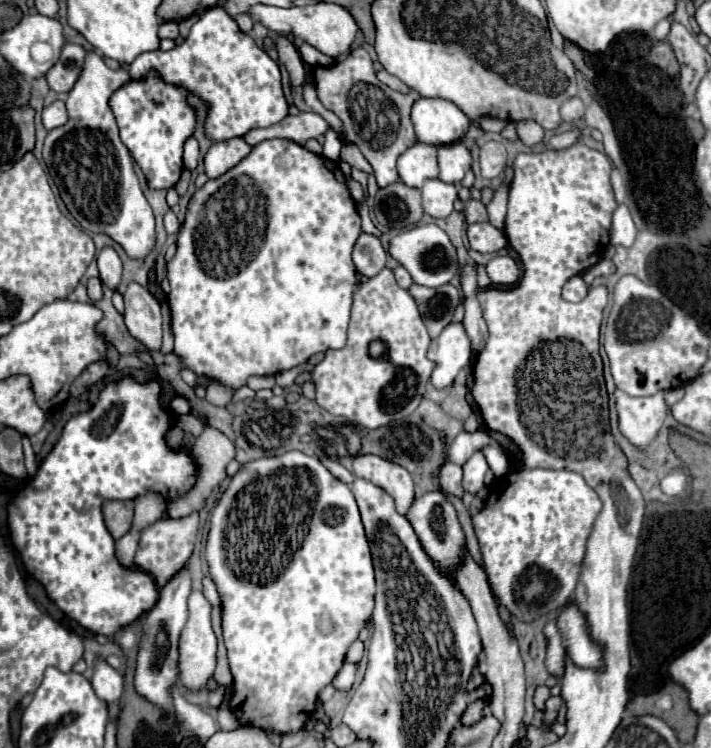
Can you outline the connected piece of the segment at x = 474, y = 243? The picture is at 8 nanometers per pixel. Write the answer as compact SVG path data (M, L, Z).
M490 223L468 225L468 241L470 241L470 247L480 253L496 253L508 245L504 231L492 227Z

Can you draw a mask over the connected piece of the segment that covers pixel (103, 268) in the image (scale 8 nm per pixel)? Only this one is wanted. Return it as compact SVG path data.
M102 247L98 253L98 269L104 285L116 289L122 277L122 261L112 247Z

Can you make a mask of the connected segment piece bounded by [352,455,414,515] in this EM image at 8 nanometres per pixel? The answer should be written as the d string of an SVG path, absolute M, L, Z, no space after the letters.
M356 455L352 473L384 489L396 501L396 511L400 515L406 515L406 511L414 503L412 477L406 469L402 469L396 463L390 463L376 455Z

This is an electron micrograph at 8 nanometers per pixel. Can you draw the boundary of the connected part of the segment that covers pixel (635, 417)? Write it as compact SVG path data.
M616 391L616 403L620 413L620 431L634 443L644 449L664 425L668 407L664 403L664 393L652 397L630 397L622 391Z

